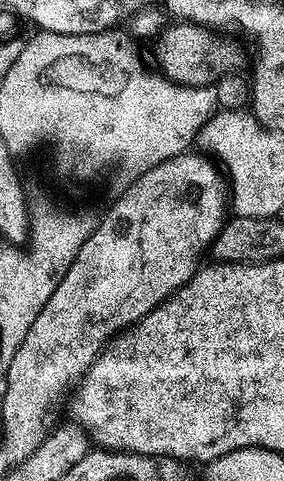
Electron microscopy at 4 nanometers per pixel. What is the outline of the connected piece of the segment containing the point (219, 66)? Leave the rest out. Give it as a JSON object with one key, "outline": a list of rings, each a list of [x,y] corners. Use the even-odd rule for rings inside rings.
{"outline":[[[169,22],[154,39],[156,44],[155,70],[171,83],[183,87],[210,87],[229,74],[240,63],[240,51],[232,43],[219,39],[215,30],[199,27],[197,23]]]}

